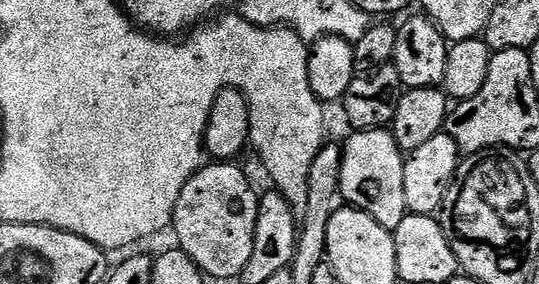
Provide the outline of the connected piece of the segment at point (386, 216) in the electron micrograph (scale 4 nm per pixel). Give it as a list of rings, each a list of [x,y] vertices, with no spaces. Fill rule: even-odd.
[[[365,128],[351,134],[353,136],[342,144],[340,195],[343,203],[370,214],[378,226],[395,233],[396,228],[402,226],[402,218],[409,215],[404,181],[405,153],[401,152],[398,142],[394,142],[388,128]]]

